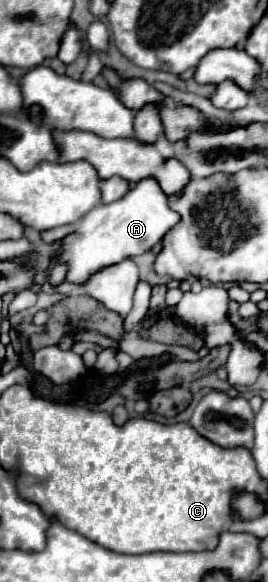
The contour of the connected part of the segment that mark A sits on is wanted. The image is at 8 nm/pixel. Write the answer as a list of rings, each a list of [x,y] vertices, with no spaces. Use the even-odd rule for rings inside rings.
[[[155,177],[141,179],[135,183],[127,195],[109,203],[93,207],[79,223],[77,231],[69,233],[63,239],[63,255],[59,261],[69,263],[69,279],[71,283],[83,283],[93,271],[101,267],[119,263],[121,259],[141,255],[149,251],[155,243],[163,239],[163,235],[179,221],[179,215],[169,209],[167,195],[161,189]]]

